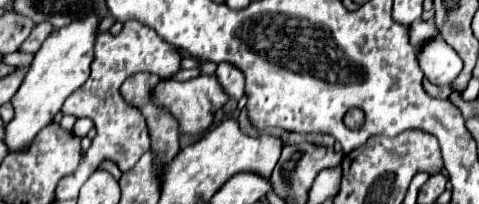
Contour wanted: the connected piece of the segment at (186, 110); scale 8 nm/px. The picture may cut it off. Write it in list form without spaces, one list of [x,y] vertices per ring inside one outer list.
[[[197,76],[187,82],[175,82],[175,80],[161,80],[157,88],[153,88],[153,104],[159,108],[165,108],[173,114],[173,118],[179,122],[179,134],[205,134],[215,118],[215,112],[227,102],[227,94],[219,86],[215,76]]]

